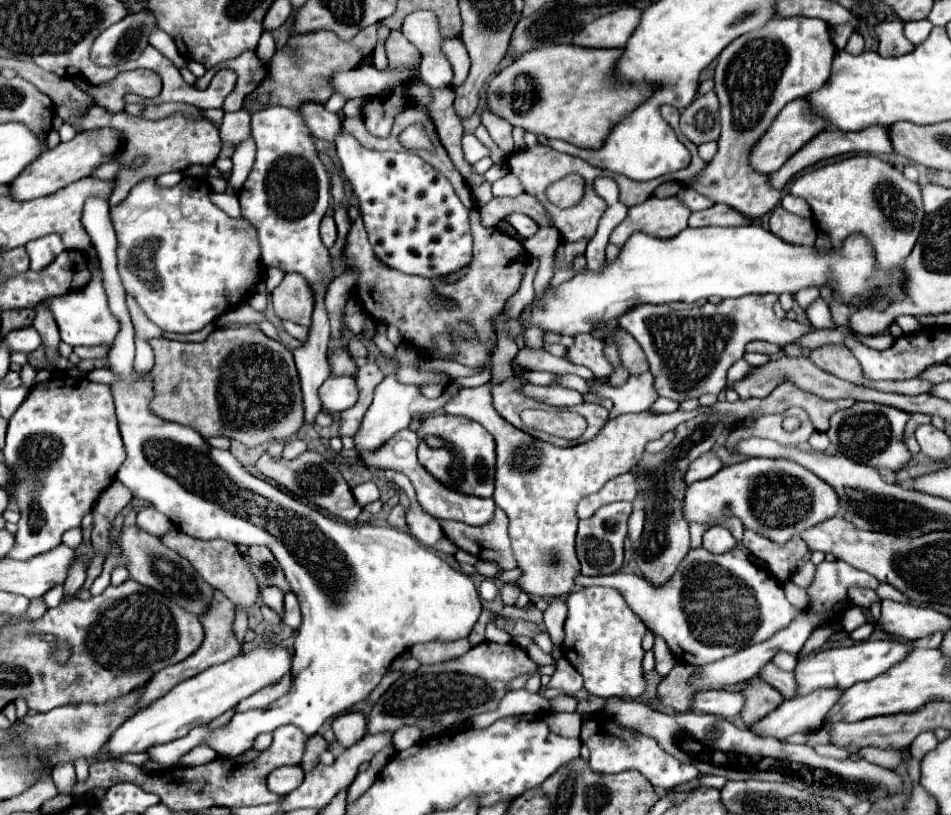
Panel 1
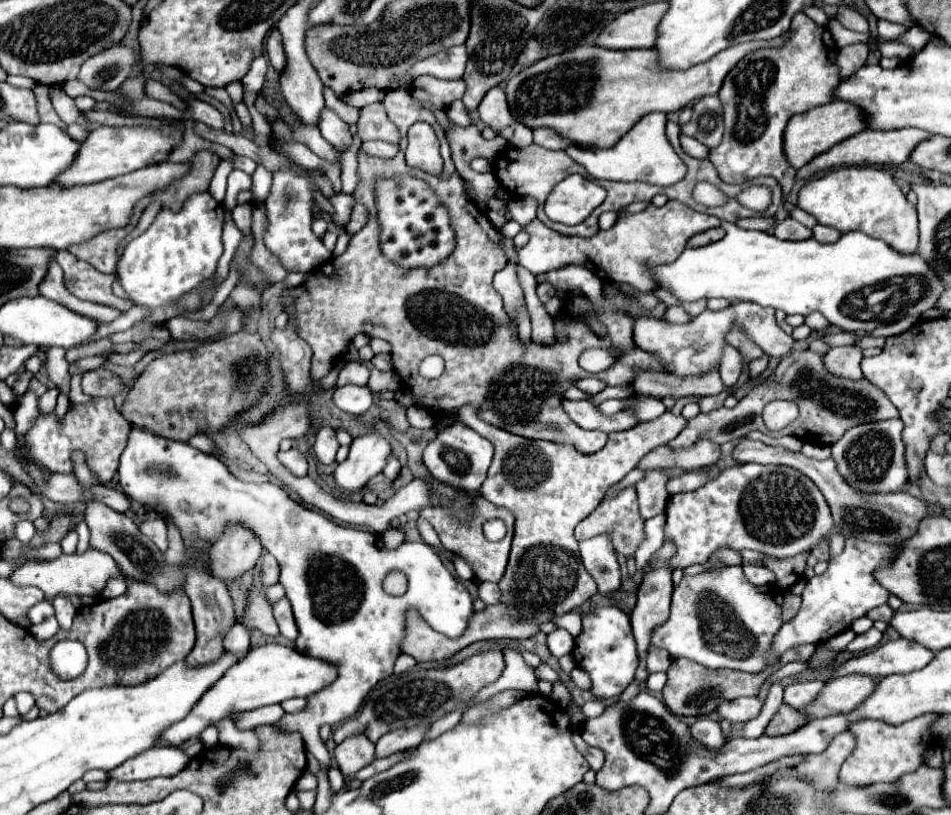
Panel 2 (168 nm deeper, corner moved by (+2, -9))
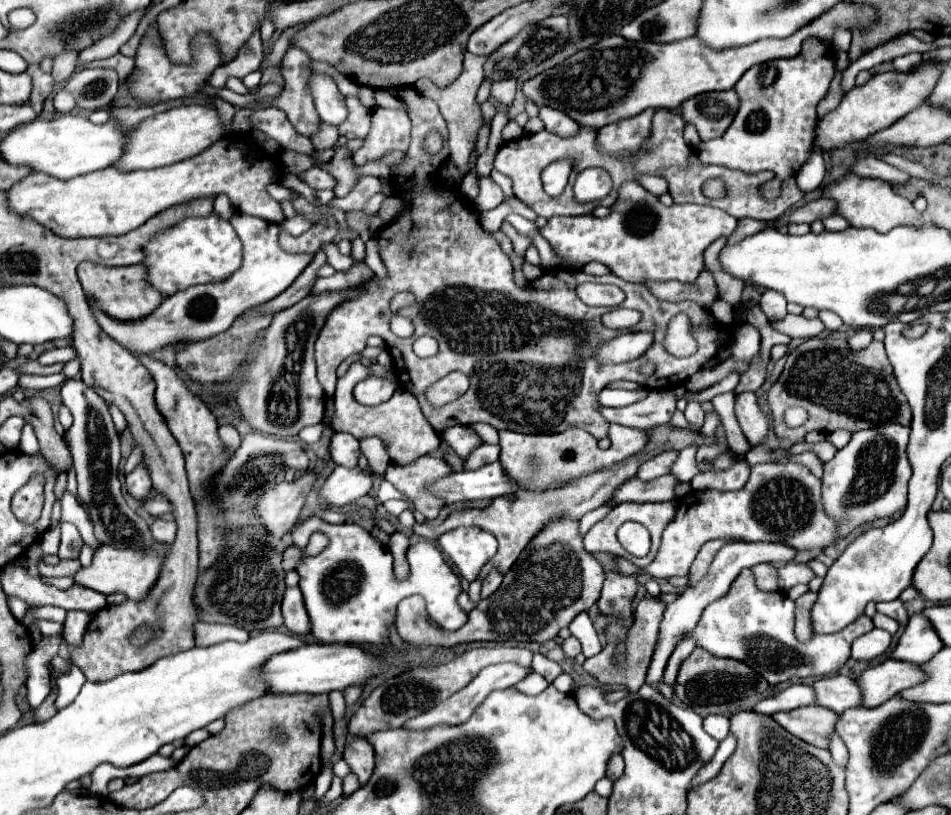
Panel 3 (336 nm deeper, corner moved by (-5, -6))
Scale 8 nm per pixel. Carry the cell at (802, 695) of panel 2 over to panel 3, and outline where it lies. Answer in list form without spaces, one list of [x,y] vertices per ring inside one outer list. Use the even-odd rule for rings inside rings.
[[[842,674],[824,676],[810,684],[816,694],[816,704],[842,714],[846,708],[854,708],[860,704],[860,690],[854,680]]]

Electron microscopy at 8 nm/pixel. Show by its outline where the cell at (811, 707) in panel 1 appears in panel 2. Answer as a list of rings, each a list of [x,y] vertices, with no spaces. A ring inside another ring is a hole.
[[[843,675],[839,679],[831,679],[823,687],[815,703],[811,703],[811,707],[805,707],[803,713],[811,715],[813,719],[827,715],[847,715],[867,697],[871,697],[875,683],[879,683],[879,679],[867,675]]]

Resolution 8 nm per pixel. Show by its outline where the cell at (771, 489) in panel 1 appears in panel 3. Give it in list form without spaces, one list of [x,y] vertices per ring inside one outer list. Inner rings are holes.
[[[766,462],[756,464],[750,470],[750,478],[744,488],[736,492],[698,490],[680,500],[674,520],[666,526],[662,546],[652,564],[638,570],[628,560],[620,558],[618,572],[634,576],[646,572],[654,578],[686,576],[696,554],[708,540],[736,540],[736,542],[778,542],[798,552],[824,550],[834,544],[838,534],[838,522],[824,512],[822,482],[798,462]]]

